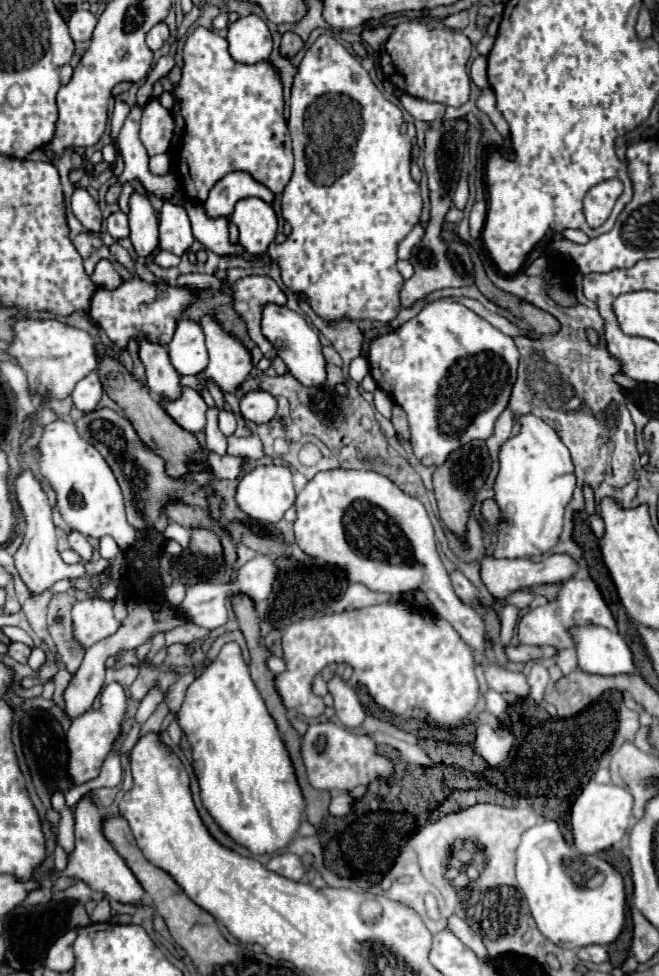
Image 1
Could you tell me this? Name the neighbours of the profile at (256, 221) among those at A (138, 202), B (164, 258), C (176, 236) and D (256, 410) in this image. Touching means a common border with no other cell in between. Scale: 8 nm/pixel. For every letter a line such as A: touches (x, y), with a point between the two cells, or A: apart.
A: apart
B: apart
C: apart
D: apart

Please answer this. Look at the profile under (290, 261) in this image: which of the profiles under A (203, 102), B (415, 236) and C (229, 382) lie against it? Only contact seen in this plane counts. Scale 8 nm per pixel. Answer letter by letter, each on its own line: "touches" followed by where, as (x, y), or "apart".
A: touches (292, 158)
B: touches (402, 239)
C: apart

